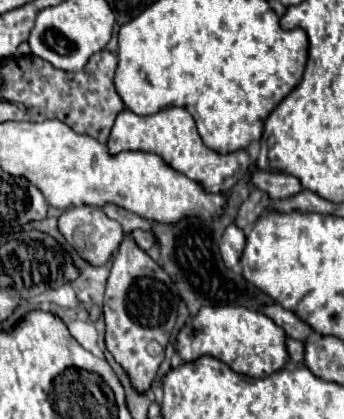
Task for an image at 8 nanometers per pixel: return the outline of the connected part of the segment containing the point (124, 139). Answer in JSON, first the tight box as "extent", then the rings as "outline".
{"extent":[108,106,250,192],"outline":[[[176,106],[164,108],[158,114],[150,114],[150,116],[138,116],[130,110],[120,112],[108,140],[108,150],[110,154],[118,154],[122,150],[142,150],[142,152],[158,154],[168,166],[182,172],[190,180],[200,182],[208,192],[230,190],[238,180],[244,178],[250,166],[250,156],[246,150],[220,154],[204,146],[200,134],[196,132],[192,114],[186,108],[176,108]]]}

